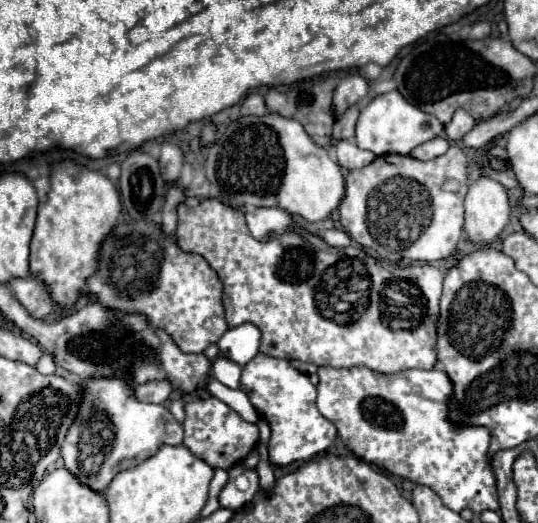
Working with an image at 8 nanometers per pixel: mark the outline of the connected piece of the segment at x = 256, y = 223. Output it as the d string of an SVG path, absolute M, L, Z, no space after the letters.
M275 207L251 209L249 213L245 213L245 219L255 239L265 239L269 233L283 233L295 227L289 213L283 209L275 209Z

